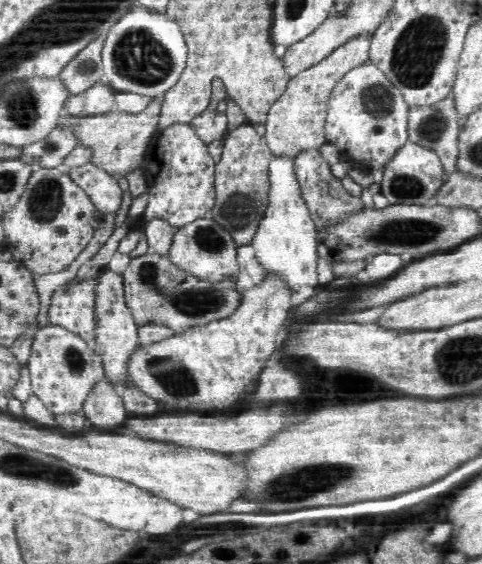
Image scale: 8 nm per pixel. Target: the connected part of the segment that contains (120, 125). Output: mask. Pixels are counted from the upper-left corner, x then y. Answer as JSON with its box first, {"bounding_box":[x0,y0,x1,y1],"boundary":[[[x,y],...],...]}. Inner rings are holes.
{"bounding_box":[58,97,162,179],"boundary":[[[162,97],[151,99],[148,107],[139,114],[130,114],[122,111],[110,110],[104,115],[90,115],[86,117],[61,118],[58,126],[64,129],[72,129],[78,145],[92,150],[90,163],[106,169],[118,179],[129,172],[140,168],[141,162],[146,157],[148,148],[155,141],[159,128],[159,116],[161,115]]]}

